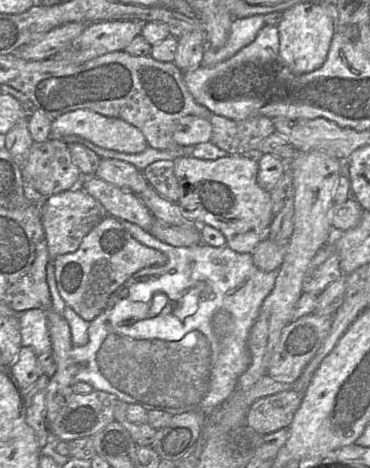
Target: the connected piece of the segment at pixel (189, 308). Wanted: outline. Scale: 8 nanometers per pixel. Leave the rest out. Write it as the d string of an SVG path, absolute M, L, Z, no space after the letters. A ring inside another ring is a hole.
M122 220L122 224L130 234L142 244L157 249L167 255L168 260L162 266L146 267L133 274L110 297L107 307L90 323L88 327L88 342L83 346L73 346L69 351L69 357L78 365L76 382L90 384L95 390L105 391L118 397L119 400L131 404L136 403L147 410L160 410L170 414L179 415L185 412L199 411L206 414L215 410L233 392L239 377L246 371L251 362L248 349L248 337L255 323L260 307L265 297L274 287L278 269L265 272L257 268L250 253L239 253L230 249L227 245L220 247L209 246L201 243L191 247L175 247L156 238L151 232L140 226ZM219 310L225 310L231 315L230 330L224 337L218 337L212 326L212 319Z

